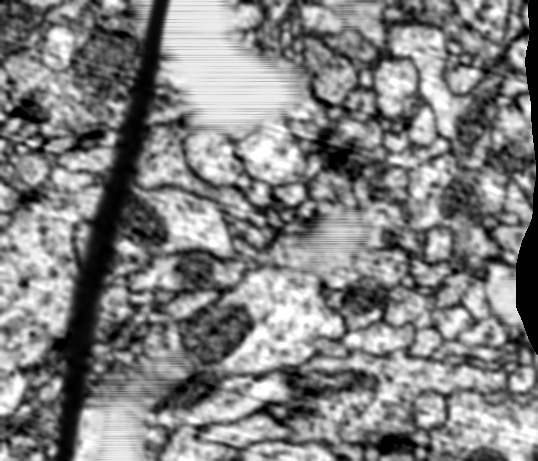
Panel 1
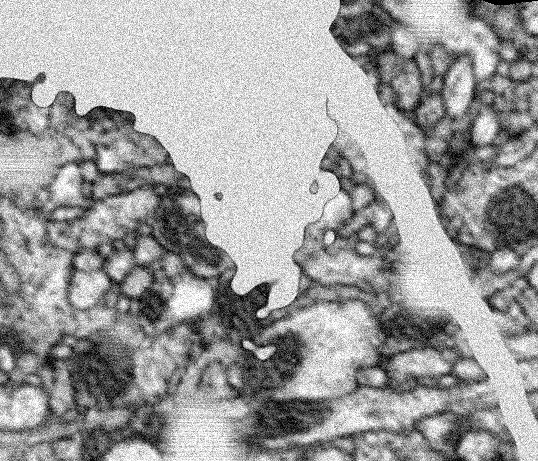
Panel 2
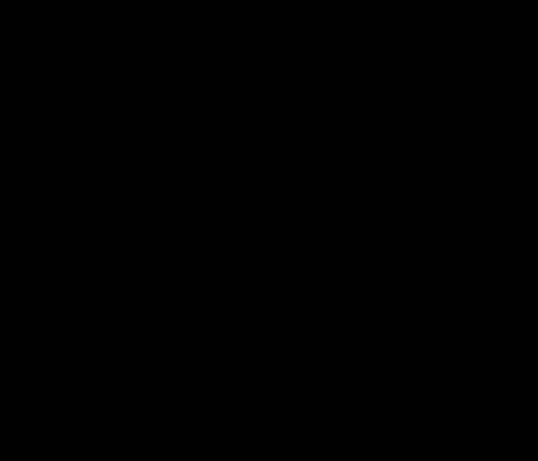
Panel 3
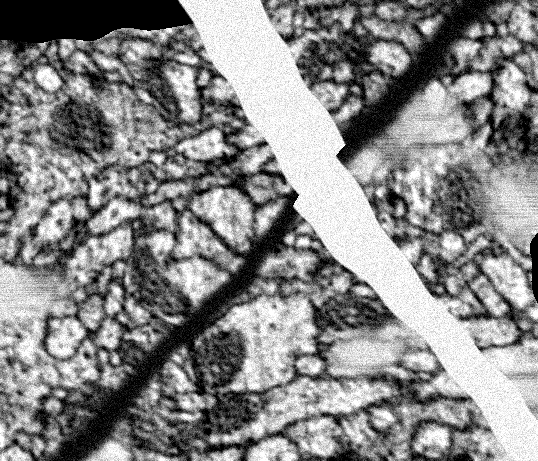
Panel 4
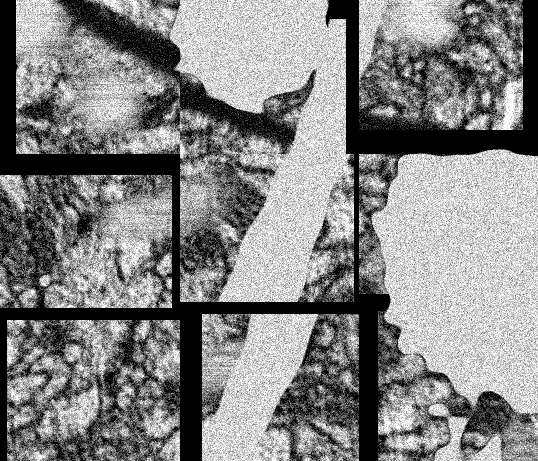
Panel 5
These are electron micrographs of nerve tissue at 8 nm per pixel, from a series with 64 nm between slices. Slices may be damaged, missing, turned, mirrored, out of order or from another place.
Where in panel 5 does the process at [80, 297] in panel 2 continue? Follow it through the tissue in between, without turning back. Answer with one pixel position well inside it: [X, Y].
[130, 254]

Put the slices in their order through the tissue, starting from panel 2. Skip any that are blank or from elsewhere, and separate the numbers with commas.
2, 4, 1, 5

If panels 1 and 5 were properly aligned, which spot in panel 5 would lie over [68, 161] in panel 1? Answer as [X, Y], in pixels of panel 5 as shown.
[136, 147]

